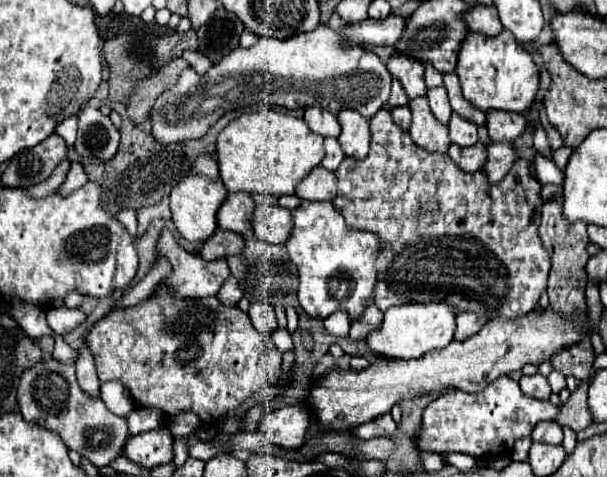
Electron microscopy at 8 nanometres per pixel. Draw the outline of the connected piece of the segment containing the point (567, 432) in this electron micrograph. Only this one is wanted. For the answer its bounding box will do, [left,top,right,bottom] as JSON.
[562,427,578,454]

